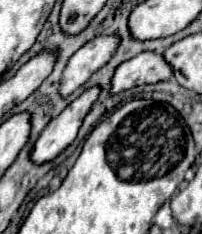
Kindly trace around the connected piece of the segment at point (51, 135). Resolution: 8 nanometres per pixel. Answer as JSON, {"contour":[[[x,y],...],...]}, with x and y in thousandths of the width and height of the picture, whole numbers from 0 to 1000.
{"contour":[[[436,376],[366,436],[347,436],[238,538],[198,564],[198,590],[168,607],[149,641],[149,675],[168,701],[218,701],[267,684],[327,624],[347,624],[396,556],[396,530],[465,427],[485,419],[495,376]]]}

